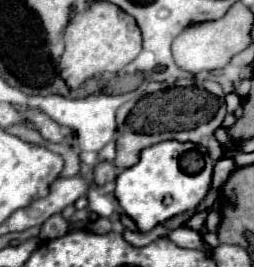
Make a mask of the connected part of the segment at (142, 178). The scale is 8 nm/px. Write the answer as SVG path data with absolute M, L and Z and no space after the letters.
M175 140L159 142L145 148L139 154L139 162L135 166L119 172L115 180L115 198L119 200L125 214L137 224L139 232L149 232L151 228L167 222L175 214L197 208L199 202L207 196L215 161L204 151L204 156L199 162L201 168L197 172L187 172L187 168L183 166L183 160L187 160L189 156L193 158L197 154L197 150L191 150L191 148L195 146L189 142L187 144L181 144Z

